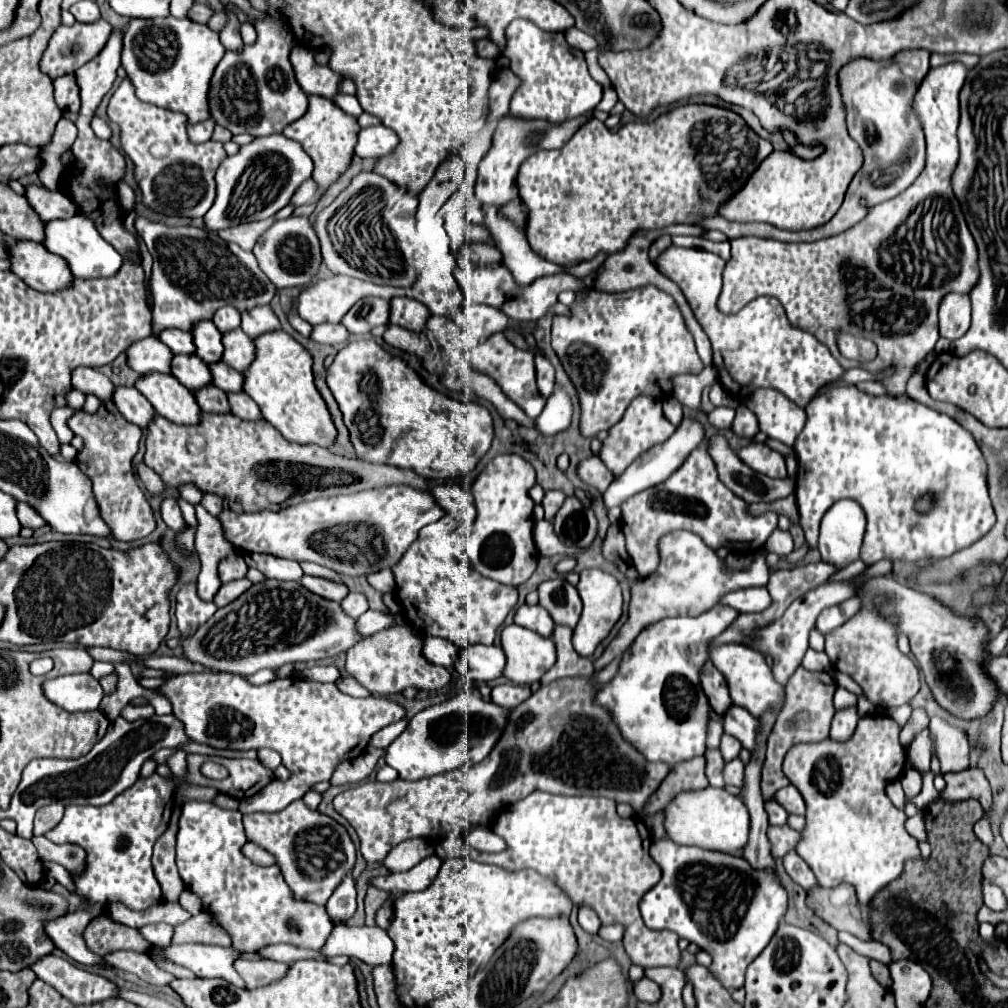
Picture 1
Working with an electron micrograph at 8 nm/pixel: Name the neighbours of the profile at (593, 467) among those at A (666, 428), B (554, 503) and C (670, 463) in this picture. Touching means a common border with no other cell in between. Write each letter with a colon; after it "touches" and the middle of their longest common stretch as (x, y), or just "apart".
A: touches (606, 466)
B: apart
C: touches (608, 486)

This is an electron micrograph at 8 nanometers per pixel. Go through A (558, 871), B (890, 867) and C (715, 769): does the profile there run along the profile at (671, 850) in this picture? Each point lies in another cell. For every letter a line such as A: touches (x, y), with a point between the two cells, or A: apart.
A: touches (649, 890)
B: apart
C: apart

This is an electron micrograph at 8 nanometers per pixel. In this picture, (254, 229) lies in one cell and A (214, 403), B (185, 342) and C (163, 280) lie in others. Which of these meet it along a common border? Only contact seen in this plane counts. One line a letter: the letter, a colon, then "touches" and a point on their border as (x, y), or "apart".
A: apart
B: apart
C: touches (233, 242)

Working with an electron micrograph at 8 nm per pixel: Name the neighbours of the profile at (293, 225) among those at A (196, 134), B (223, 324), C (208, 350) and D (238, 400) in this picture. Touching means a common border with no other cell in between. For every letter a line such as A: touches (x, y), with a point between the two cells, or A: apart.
A: apart
B: apart
C: apart
D: apart

